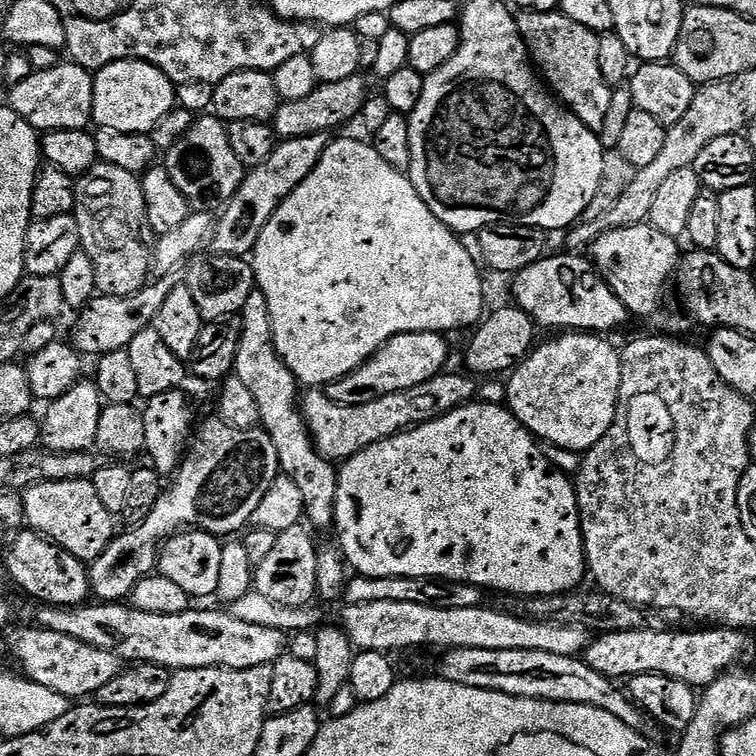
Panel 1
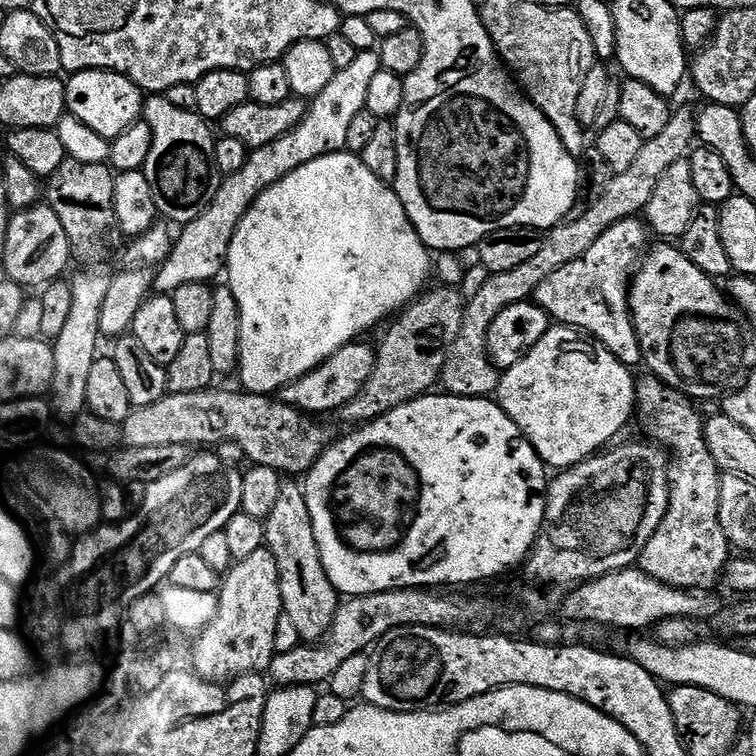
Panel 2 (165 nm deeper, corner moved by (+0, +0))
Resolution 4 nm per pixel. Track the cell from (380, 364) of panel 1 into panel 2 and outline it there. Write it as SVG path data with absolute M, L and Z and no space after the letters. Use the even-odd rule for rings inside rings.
M353 342L342 346L342 350L338 350L330 358L326 358L326 362L322 362L314 370L302 374L302 378L281 388L278 393L279 399L283 400L285 404L294 405L309 414L337 413L342 406L346 406L346 402L350 402L354 398L358 398L358 394L362 394L362 390L376 366L377 349L373 345L371 348L370 345L364 343Z

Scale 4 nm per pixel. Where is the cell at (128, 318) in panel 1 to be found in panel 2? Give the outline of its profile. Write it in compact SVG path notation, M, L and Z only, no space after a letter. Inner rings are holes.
M357 51L353 56L356 57L345 68L343 65L337 70L330 86L314 97L302 122L294 126L290 134L278 138L278 142L251 149L246 166L242 166L242 170L232 176L225 176L214 202L199 209L193 215L196 217L178 232L170 254L156 272L154 288L157 293L171 294L178 290L178 286L215 281L215 276L225 271L234 234L255 200L267 188L286 178L286 174L298 170L298 166L306 166L306 162L314 162L323 156L347 149L350 126L359 112L367 109L370 82L382 67L379 51Z

